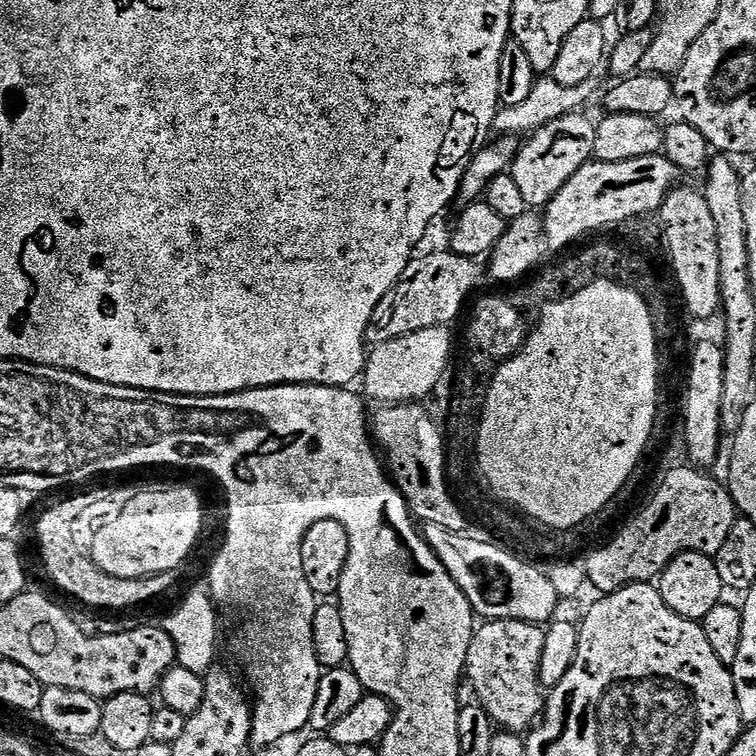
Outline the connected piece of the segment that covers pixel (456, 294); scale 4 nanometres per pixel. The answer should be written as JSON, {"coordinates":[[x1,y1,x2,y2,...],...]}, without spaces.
{"coordinates":[[451,250,432,252,429,256,417,255,409,262,408,268,400,276,400,281,391,288,383,302,383,307,388,308,387,339,397,340,406,334,414,334,418,330,452,326,452,323,459,318,460,311,463,310,464,303,468,300,468,295,479,286,480,279,485,279,485,276,485,265,475,256,459,256]]}

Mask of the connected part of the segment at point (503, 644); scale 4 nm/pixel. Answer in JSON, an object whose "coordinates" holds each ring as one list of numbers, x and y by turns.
{"coordinates":[[489,620,473,631,466,680,474,686,476,699,490,714,493,724,510,732,523,733,543,713,545,693,540,687,540,663,545,629,521,620]]}

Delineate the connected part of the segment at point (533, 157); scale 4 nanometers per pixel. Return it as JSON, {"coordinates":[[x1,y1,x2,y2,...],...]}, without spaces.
{"coordinates":[[569,114,552,120,544,128,537,129,527,137,528,142,517,151,512,161,510,175,526,198,529,209,543,210,548,203,578,174,583,164,593,159,596,150,596,124,588,121,584,114]]}

